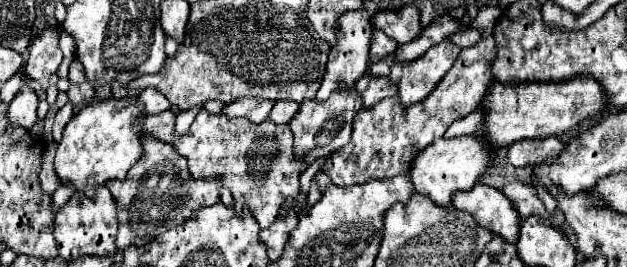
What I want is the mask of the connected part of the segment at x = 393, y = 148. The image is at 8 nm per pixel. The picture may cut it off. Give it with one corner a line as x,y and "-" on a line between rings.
480,32
482,38
476,46
464,48
450,72
442,78
442,84
422,102
412,106
402,106
398,96
380,100
374,108
364,108
354,118
354,130
350,144
334,152
326,166
322,168
330,176
333,184
340,187
364,184
368,180
388,180
398,174
406,174
412,158
432,144
436,138
442,138
448,126
454,120
468,116
482,100
492,80
490,66
496,56
496,44
490,32

